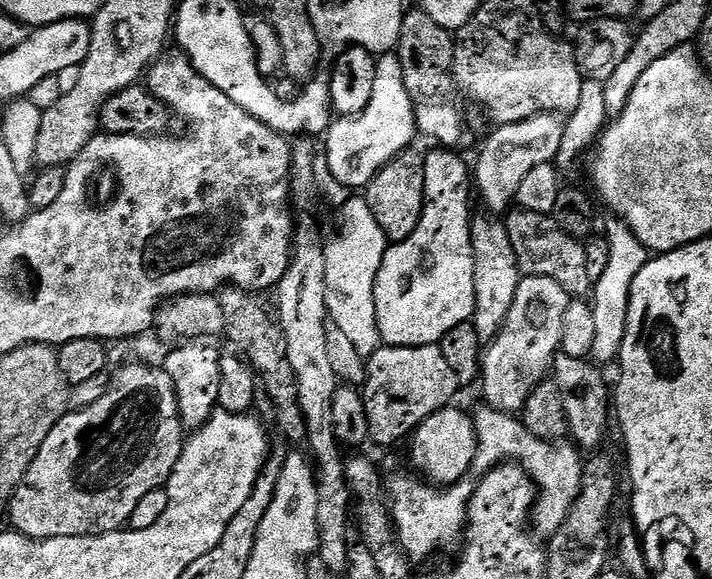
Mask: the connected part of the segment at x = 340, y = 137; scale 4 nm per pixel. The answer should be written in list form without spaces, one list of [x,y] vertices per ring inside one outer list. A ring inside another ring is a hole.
[[[395,51],[383,53],[376,61],[374,94],[370,94],[370,106],[366,106],[360,116],[333,119],[328,128],[322,152],[329,160],[330,174],[348,189],[367,189],[368,183],[394,157],[413,147],[412,139],[418,136],[416,110],[414,98],[406,90],[406,82],[402,78],[402,62]]]

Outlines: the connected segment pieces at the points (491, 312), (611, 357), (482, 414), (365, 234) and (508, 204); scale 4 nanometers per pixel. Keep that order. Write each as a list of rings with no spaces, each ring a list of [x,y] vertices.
[[[492,214],[473,215],[472,245],[474,246],[474,314],[471,324],[478,330],[481,342],[490,342],[502,330],[510,306],[514,306],[514,294],[518,294],[521,282],[518,258],[514,258],[514,245],[506,234],[503,219]]]
[[[610,218],[604,229],[604,235],[610,246],[610,259],[604,275],[593,285],[591,306],[594,310],[594,350],[591,359],[605,366],[619,357],[622,342],[625,340],[626,318],[629,312],[630,288],[639,270],[650,259],[648,249],[638,242],[636,236],[624,221]]]
[[[480,406],[480,409],[474,412],[474,423],[476,426],[475,471],[483,474],[505,462],[515,462],[527,470],[538,493],[536,506],[530,517],[531,527],[541,537],[551,538],[566,522],[580,493],[585,466],[585,461],[580,460],[581,449],[572,442],[556,443],[538,438],[530,434],[530,430],[526,430],[524,423],[515,415],[498,412],[495,408],[487,406]]]
[[[356,194],[339,209],[344,219],[340,233],[327,241],[326,254],[326,302],[331,323],[350,337],[350,343],[359,352],[371,354],[381,347],[378,318],[374,310],[374,282],[382,266],[382,258],[390,246],[386,234],[378,226],[367,199]]]
[[[543,112],[541,116],[526,118],[522,122],[501,124],[493,127],[492,133],[484,140],[480,148],[480,157],[474,160],[474,188],[484,199],[489,213],[504,214],[513,207],[518,186],[522,178],[534,170],[534,166],[553,163],[562,145],[565,121],[559,115]]]

